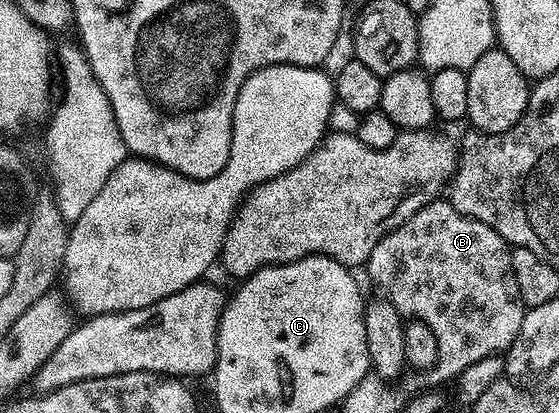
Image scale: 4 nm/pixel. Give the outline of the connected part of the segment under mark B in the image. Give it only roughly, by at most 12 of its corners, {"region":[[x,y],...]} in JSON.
{"region":[[428,202],[366,262],[455,380],[519,336],[499,232]]}

